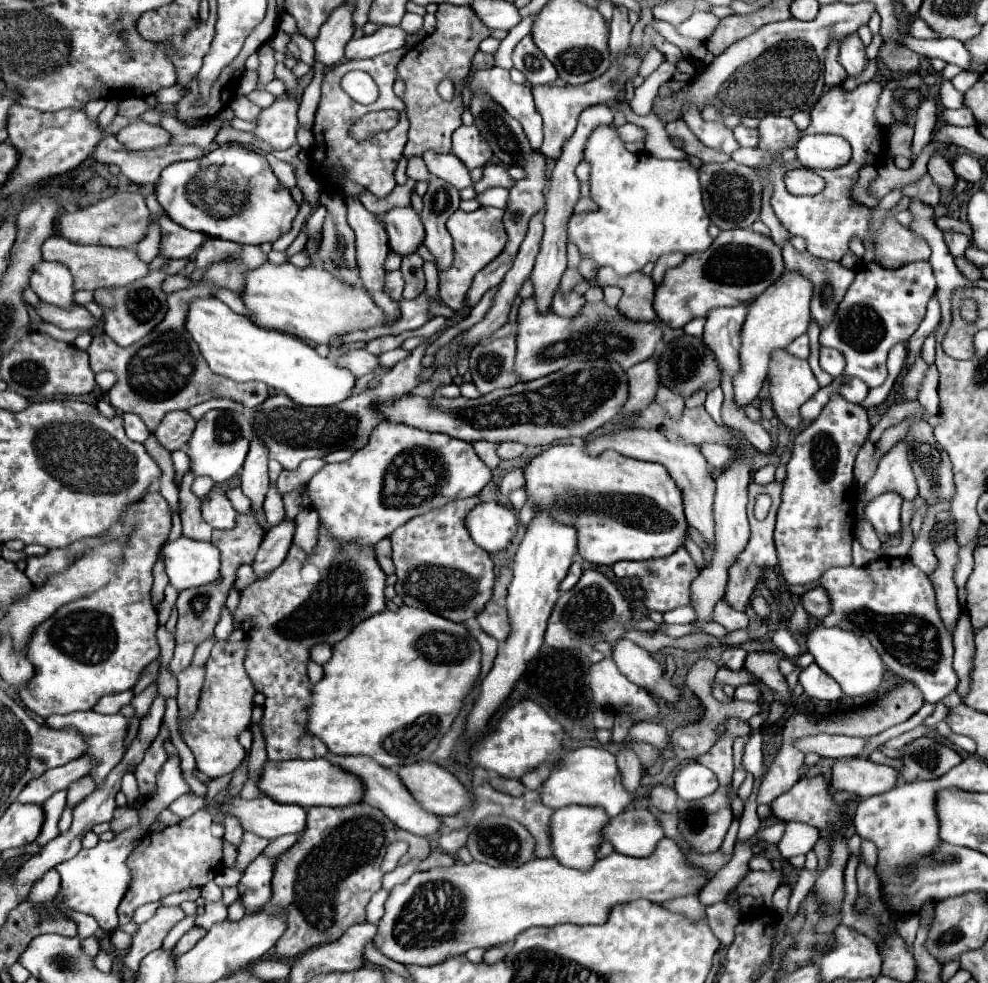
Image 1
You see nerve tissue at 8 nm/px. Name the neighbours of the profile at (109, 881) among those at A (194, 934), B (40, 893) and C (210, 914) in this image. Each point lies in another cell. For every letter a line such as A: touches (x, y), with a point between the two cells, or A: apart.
A: apart
B: touches (60, 877)
C: apart

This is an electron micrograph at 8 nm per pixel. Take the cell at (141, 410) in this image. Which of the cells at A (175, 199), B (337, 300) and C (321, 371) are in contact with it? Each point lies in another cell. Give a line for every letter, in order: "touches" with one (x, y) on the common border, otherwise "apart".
A: touches (250, 244)
B: touches (244, 272)
C: touches (203, 355)

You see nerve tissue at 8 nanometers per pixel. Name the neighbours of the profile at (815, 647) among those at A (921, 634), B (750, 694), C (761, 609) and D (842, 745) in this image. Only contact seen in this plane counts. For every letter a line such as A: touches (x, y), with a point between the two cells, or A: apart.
A: touches (859, 634)
B: apart
C: apart
D: apart

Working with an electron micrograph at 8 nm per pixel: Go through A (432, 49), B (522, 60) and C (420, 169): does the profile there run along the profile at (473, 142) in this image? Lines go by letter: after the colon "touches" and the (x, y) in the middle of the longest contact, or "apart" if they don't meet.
A: touches (451, 137)
B: apart
C: apart

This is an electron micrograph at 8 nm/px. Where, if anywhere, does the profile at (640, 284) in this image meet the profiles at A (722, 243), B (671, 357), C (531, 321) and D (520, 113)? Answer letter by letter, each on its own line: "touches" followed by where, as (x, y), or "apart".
A: touches (652, 303)
B: apart
C: touches (631, 317)
D: apart

